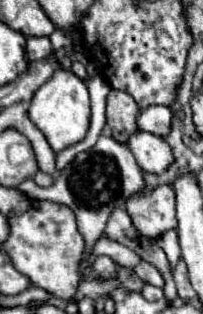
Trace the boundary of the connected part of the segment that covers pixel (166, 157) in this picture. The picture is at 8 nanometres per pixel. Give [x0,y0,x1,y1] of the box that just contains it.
[129,130,173,174]

